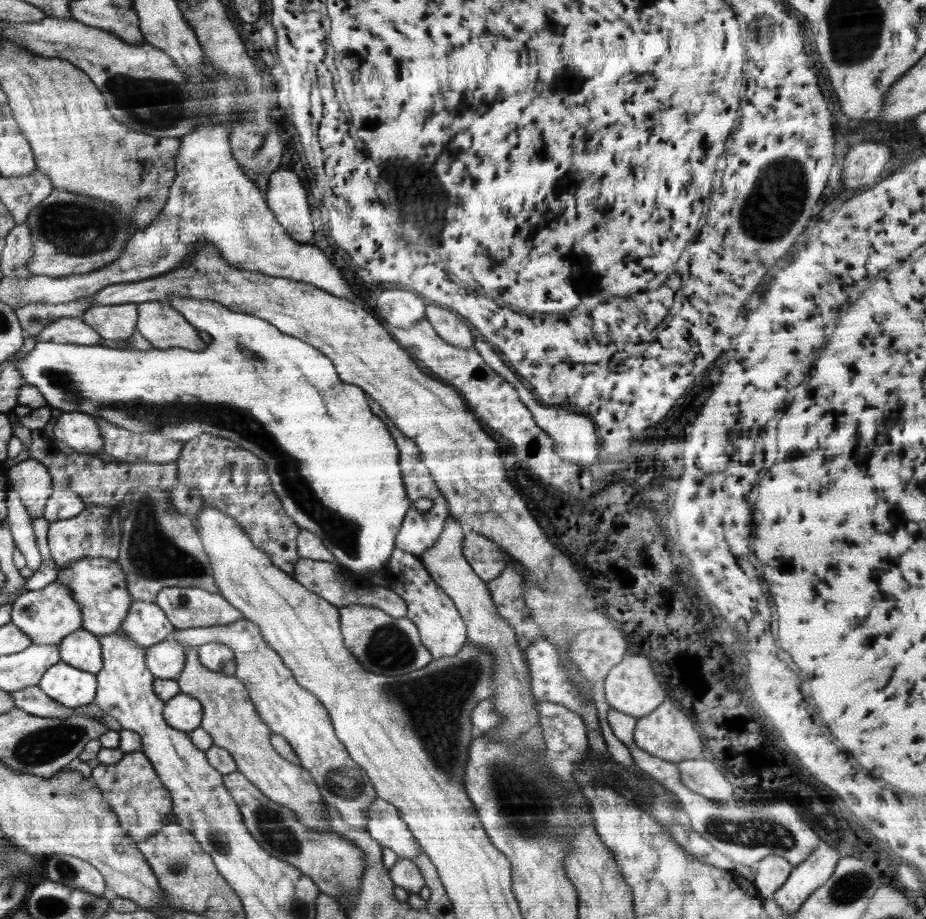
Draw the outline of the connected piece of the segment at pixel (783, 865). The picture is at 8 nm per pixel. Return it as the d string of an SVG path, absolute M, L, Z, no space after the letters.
M766 856L756 864L754 886L763 898L770 897L786 882L793 865L782 856Z

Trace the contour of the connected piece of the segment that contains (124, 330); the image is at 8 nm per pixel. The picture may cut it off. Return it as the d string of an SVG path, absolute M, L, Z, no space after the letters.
M133 303L114 306L94 306L80 318L95 327L104 339L122 340L133 335L138 327L138 306Z

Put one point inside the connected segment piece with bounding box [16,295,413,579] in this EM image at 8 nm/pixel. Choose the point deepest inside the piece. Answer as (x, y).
(334, 465)

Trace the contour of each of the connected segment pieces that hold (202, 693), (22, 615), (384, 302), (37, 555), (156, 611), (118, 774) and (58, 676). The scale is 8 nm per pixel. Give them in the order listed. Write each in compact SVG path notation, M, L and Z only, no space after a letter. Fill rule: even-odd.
M187 646L185 647L185 651L186 662L182 672L177 676L175 681L179 683L180 693L194 695L197 699L202 701L205 713L203 716L203 724L200 728L206 730L206 733L212 737L214 746L226 749L235 760L237 771L244 774L246 778L258 787L260 791L263 791L269 799L292 809L299 818L299 821L304 823L305 827L314 829L319 833L328 833L329 826L327 823L327 814L325 813L325 804L323 804L324 800L316 782L312 779L308 770L305 770L300 764L288 762L287 759L280 756L279 752L276 752L275 748L271 746L271 737L274 732L260 719L244 684L234 675L217 673L205 667L203 663L199 661L197 647Z
M53 581L40 590L27 591L11 602L11 623L31 638L31 644L59 644L68 634L83 626L82 607L71 596L71 589L63 582Z
M384 290L379 294L378 312L390 327L407 329L425 317L424 300L410 290Z
M11 486L6 504L8 504L8 522L15 546L24 555L28 568L37 572L43 560L33 531L32 518L23 506L19 494Z
M136 600L120 629L140 646L151 647L166 641L176 630L167 613L156 602Z
M142 751L126 753L118 762L107 765L100 763L92 770L96 786L103 791L103 798L111 803L111 809L119 817L120 826L137 844L154 837L169 822L175 821L175 801L171 798L166 784L160 780L155 766Z
M61 660L43 674L38 688L52 700L69 707L88 705L98 692L98 675L80 670Z

